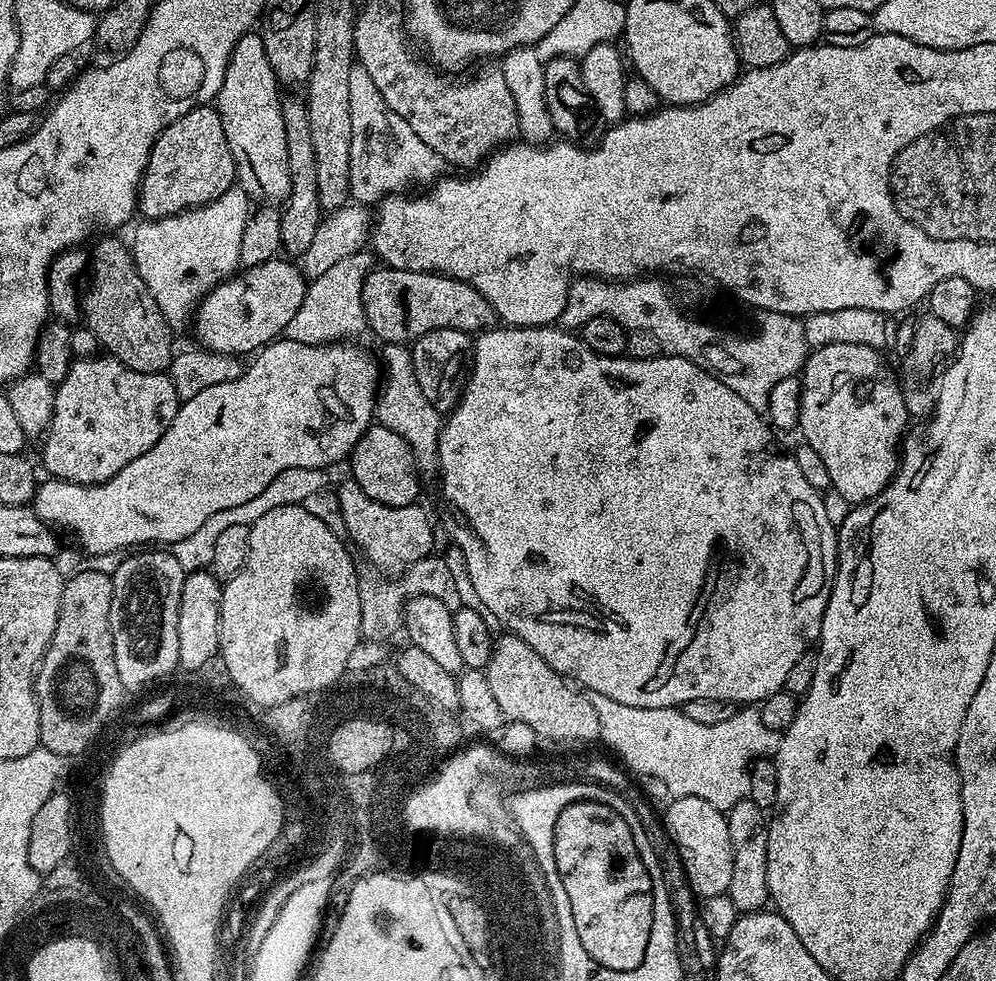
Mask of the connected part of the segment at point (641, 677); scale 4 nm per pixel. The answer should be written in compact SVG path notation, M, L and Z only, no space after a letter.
M493 326L493 327L491 327L491 328L489 328L489 329L487 329L487 330L485 330L485 331L483 331L483 332L481 332L481 333L479 333L479 335L477 335L477 336L476 336L476 337L475 337L475 340L474 340L474 347L473 347L473 348L472 348L472 349L471 349L471 352L470 352L470 371L469 371L469 372L468 372L468 373L467 373L467 376L466 376L466 382L467 382L467 380L468 380L468 385L467 385L467 384L466 384L466 383L465 383L465 384L464 384L464 385L463 385L463 388L462 388L462 391L461 391L461 394L460 394L460 399L459 399L459 400L458 400L458 402L457 402L457 404L456 404L456 406L455 406L455 408L454 408L454 409L453 409L453 410L452 410L452 411L451 411L451 412L449 412L449 413L447 413L447 416L446 416L446 419L445 419L445 420L444 420L444 421L443 421L443 424L442 424L442 427L441 427L441 429L440 429L440 442L439 442L439 448L438 448L438 477L439 477L439 476L440 476L440 480L441 480L441 482L442 482L442 483L444 483L444 500L445 500L445 502L446 502L446 503L448 503L448 504L449 504L449 506L450 506L450 507L452 507L452 508L453 508L453 512L452 512L452 540L453 540L453 542L454 542L454 543L456 543L456 544L457 544L457 546L458 546L458 547L460 547L460 552L461 552L461 554L462 554L462 555L464 555L464 568L465 568L465 570L466 570L466 571L468 571L468 580L469 580L469 582L470 582L470 583L472 583L472 592L473 592L473 594L474 594L474 595L476 595L476 596L477 596L477 598L478 598L478 599L480 599L480 601L478 601L478 604L479 604L479 607L480 607L480 608L481 608L481 609L483 609L483 611L484 611L484 612L485 612L485 613L487 613L487 615L488 615L488 616L489 616L489 617L491 617L491 619L492 619L492 620L493 620L493 621L496 621L496 620L501 620L501 622L502 622L502 623L504 623L504 624L505 624L505 626L506 626L506 627L508 627L508 628L505 628L505 629L507 629L507 631L508 631L508 632L509 632L509 633L511 633L511 635L513 635L513 636L517 636L517 637L518 637L518 638L522 638L522 642L526 642L526 643L527 643L527 644L528 644L528 645L529 645L529 646L530 646L530 647L532 647L532 648L533 648L533 649L534 649L534 650L535 650L535 651L536 651L536 653L538 653L538 654L539 654L539 655L540 655L540 657L542 657L542 659L544 659L544 660L545 660L545 662L546 662L546 663L547 663L547 664L549 664L549 666L551 666L551 668L552 668L552 669L553 669L553 670L554 670L554 671L555 671L555 672L558 672L558 673L560 673L560 675L561 675L561 676L563 676L563 677L565 677L565 678L567 678L567 679L568 679L568 680L569 680L569 681L572 681L572 682L575 682L575 683L576 683L576 684L577 684L577 685L579 685L579 687L580 687L580 688L581 688L581 689L584 689L584 690L587 690L587 691L588 691L588 692L597 692L597 693L598 693L598 694L606 694L606 698L610 698L610 699L611 699L611 700L613 700L613 701L614 701L614 702L622 702L622 706L638 706L638 707L639 707L639 708L675 708L675 707L677 707L677 706L682 706L682 705L684 705L684 704L685 704L685 703L686 703L686 702L694 702L694 698L718 698L718 699L719 699L719 700L730 700L730 701L733 701L733 702L735 702L735 703L736 703L736 704L737 704L737 705L740 705L740 706L752 706L752 705L755 705L755 704L756 704L756 703L757 703L757 702L761 702L761 701L764 701L764 700L765 700L765 699L767 699L767 697L768 697L768 696L770 696L770 695L774 695L774 693L775 693L775 692L779 692L779 691L781 691L781 689L783 689L783 686L784 686L784 683L785 683L785 682L786 682L786 674L790 674L790 669L792 669L792 667L794 667L794 662L798 662L798 658L802 658L802 654L803 654L803 653L804 653L804 652L806 652L806 651L809 651L809 649L811 649L811 648L812 648L812 647L813 647L813 645L815 645L815 644L816 644L816 643L817 643L817 641L819 641L819 639L820 639L820 631L821 631L821 630L822 630L822 618L823 618L823 617L824 617L824 615L825 615L825 614L826 614L826 606L827 606L827 605L828 605L828 603L829 603L829 602L830 602L830 594L831 594L831 593L832 593L832 583L833 583L833 582L834 582L834 578L835 578L835 577L836 577L836 533L837 533L837 529L836 529L836 528L835 528L835 527L834 527L834 520L833 520L833 524L832 524L832 520L831 520L831 518L830 518L830 517L828 517L828 508L827 508L827 506L826 506L826 505L824 505L824 500L823 500L823 498L822 498L822 497L820 497L820 496L819 496L819 494L818 494L818 493L816 493L816 488L815 488L815 486L814 486L814 485L812 485L812 484L811 484L811 482L810 482L810 481L808 481L808 476L807 476L807 474L806 474L806 473L804 473L804 472L803 472L803 470L802 470L802 469L800 469L800 464L799 464L799 462L798 462L798 461L796 461L796 460L795 460L795 458L794 458L794 457L792 457L792 456L787 456L787 454L786 454L786 453L784 453L784 452L780 452L780 448L779 448L779 446L778 446L778 445L776 445L776 440L775 440L775 438L776 438L776 439L777 439L777 437L776 437L776 436L775 436L775 435L774 435L774 432L773 432L773 429L772 429L772 428L771 428L771 427L770 427L770 425L769 425L769 423L768 423L768 421L767 421L767 419L765 419L765 417L764 417L764 416L763 416L763 415L761 415L761 413L759 413L759 412L756 412L756 411L755 411L755 410L754 410L754 406L749 406L749 405L748 405L748 404L747 404L747 402L742 402L742 398L738 398L738 394L734 394L734 390L730 390L730 386L722 386L722 382L721 382L721 381L720 381L720 380L719 380L719 379L718 379L718 378L714 378L714 377L713 377L713 376L711 376L711 374L710 374L710 373L708 373L708 372L707 372L707 371L706 371L706 370L702 370L702 369L701 369L701 368L700 368L700 367L699 367L699 366L697 366L697 365L696 365L696 364L695 364L695 363L694 363L694 362L690 362L690 361L689 361L689 360L687 360L687 359L686 359L686 358L678 358L678 357L677 357L677 356L670 356L670 355L667 355L667 354L661 354L661 355L659 355L659 356L655 356L655 358L654 358L654 359L652 359L652 360L629 360L629 359L628 359L628 357L627 357L627 355L623 355L623 356L603 356L603 355L602 355L602 354L594 354L594 350L590 350L590 346L586 346L586 345L585 345L585 344L584 344L584 341L583 341L583 340L581 340L581 339L580 339L580 337L579 337L579 335L576 335L576 334L573 334L573 333L572 333L572 332L571 332L571 331L568 331L568 330L565 330L565 329L564 329L564 328L563 328L563 327L560 327L560 326L545 326L545 327L543 327L543 328L518 328L518 327L515 327L515 326Z

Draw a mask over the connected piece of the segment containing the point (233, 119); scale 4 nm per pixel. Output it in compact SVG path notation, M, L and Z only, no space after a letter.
M258 34L242 37L230 54L230 62L226 66L226 74L222 78L222 86L216 95L214 107L222 118L226 142L230 142L230 154L236 167L238 187L252 202L283 202L288 198L290 170L286 166L286 126L280 109L282 103L280 92L282 93L282 88L270 66L270 58L266 58L263 38Z

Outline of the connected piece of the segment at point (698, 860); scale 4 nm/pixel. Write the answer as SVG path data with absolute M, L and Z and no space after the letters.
M678 796L663 810L662 823L673 849L680 855L692 895L701 901L725 895L734 871L734 850L730 846L727 815L702 798Z

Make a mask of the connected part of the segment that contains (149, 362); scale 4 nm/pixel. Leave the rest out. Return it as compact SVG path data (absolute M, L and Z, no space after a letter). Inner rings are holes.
M100 238L90 248L90 275L82 292L82 320L88 323L103 351L130 370L146 374L171 369L174 329L166 322L150 290L138 274L131 247L120 240ZM100 240L100 241L99 241ZM92 276L92 277L91 277Z

